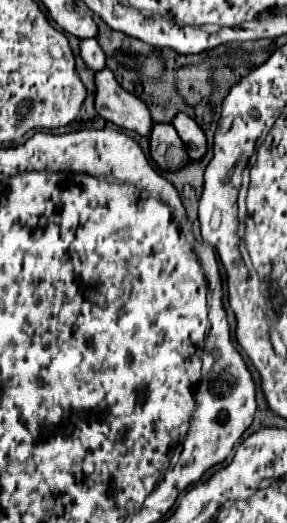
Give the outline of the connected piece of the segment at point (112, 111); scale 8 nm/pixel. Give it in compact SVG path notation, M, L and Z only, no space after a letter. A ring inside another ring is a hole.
M103 69L95 75L95 85L95 109L105 121L111 121L125 131L151 137L151 127L155 123L145 101L125 91L109 69Z

